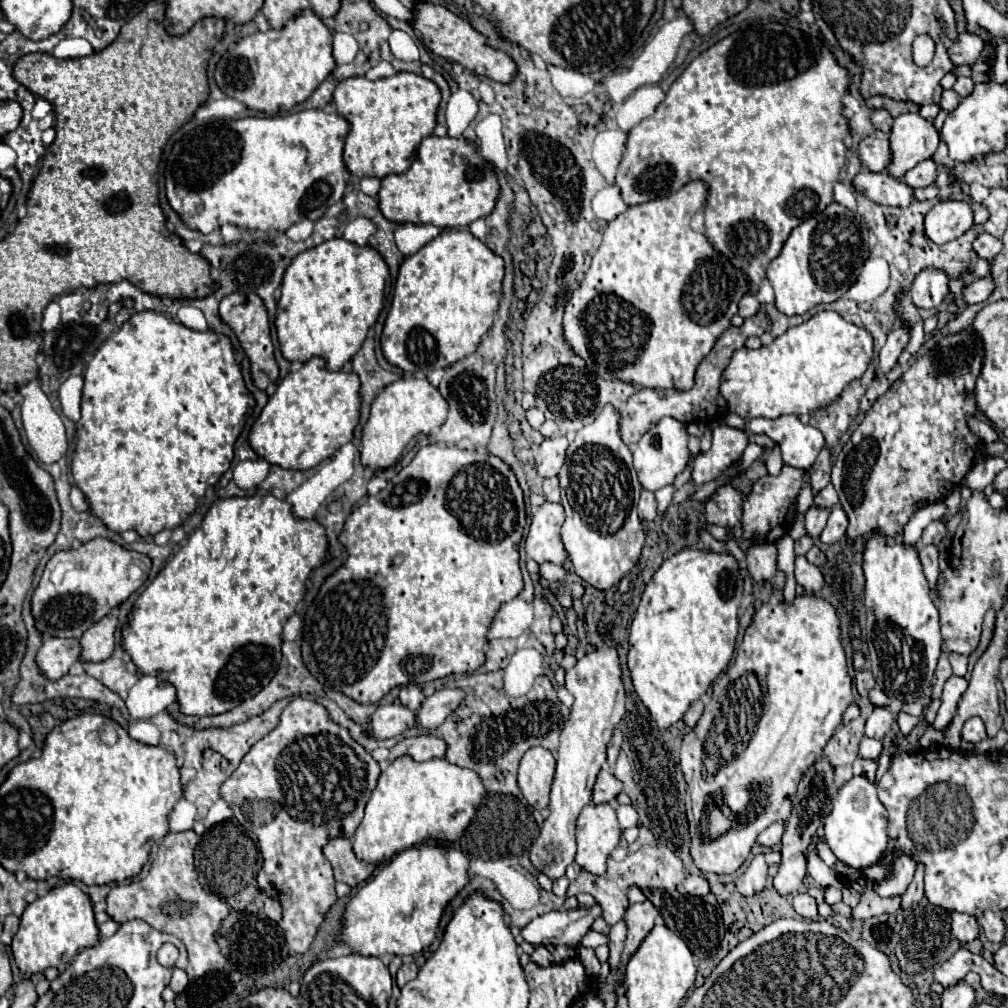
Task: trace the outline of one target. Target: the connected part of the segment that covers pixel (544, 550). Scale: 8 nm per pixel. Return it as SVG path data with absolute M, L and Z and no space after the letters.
M545 502L531 520L531 528L525 540L527 556L535 562L565 564L567 552L561 542L561 526L565 522L565 510L561 504Z

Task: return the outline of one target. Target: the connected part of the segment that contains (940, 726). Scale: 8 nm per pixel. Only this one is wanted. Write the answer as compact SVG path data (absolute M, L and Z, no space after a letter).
M951 676L947 682L945 682L945 688L943 688L943 704L937 712L937 718L933 722L933 728L935 730L945 730L947 724L951 722L955 710L957 710L957 702L961 700L963 692L967 690L967 680L965 678L957 678L957 676Z

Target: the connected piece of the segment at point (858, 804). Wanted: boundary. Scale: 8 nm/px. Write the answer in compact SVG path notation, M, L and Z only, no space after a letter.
M855 776L843 784L837 800L833 800L833 812L825 818L823 828L831 852L855 870L875 866L885 856L889 846L885 806L877 798L877 786L863 776Z

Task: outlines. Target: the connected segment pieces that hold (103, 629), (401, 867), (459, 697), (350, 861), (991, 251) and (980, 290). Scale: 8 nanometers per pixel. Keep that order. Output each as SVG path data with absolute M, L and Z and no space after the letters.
M105 616L97 624L93 624L83 636L81 636L81 646L83 654L81 660L87 662L103 662L109 656L113 656L115 648L115 630L119 626L117 616Z
M419 844L399 852L373 880L369 880L357 896L353 896L345 910L345 926L341 928L341 942L349 944L353 952L361 956L383 956L383 954L419 954L433 944L437 938L437 926L447 904L469 884L469 856L461 850L441 844Z
M443 688L429 696L425 704L421 704L417 712L417 722L423 728L437 728L443 720L457 710L457 706L465 700L465 692L461 688Z
M349 838L329 840L329 844L325 846L325 856L329 858L329 862L333 866L335 880L345 882L349 886L357 886L357 884L365 882L375 870L373 864L363 862L355 856L353 842Z
M981 234L975 242L973 242L973 248L977 250L977 254L981 256L981 258L987 258L987 260L993 260L999 252L1001 252L1001 248L1003 248L1003 244L1001 244L1001 240L997 240L997 238L993 238L991 234Z
M981 278L981 280L967 284L961 294L967 304L979 304L979 302L985 302L993 294L993 290L995 290L993 278Z

